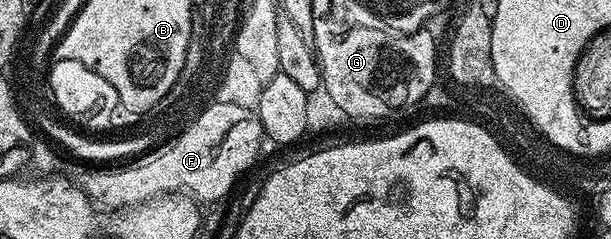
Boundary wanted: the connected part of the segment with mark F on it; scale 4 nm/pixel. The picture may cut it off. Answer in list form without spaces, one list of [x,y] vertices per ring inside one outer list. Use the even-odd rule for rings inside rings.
[[[215,99],[173,140],[160,143],[118,167],[84,168],[87,170],[73,177],[73,181],[91,202],[107,211],[143,205],[165,193],[187,194],[199,203],[219,203],[236,188],[235,180],[258,159],[259,144],[264,141],[254,108]]]

